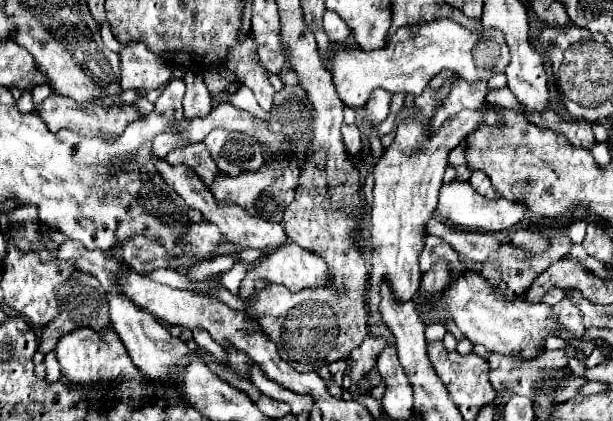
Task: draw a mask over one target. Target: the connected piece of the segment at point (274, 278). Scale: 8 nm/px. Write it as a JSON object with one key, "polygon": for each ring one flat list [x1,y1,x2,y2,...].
{"polygon":[[286,243,284,247,274,249,274,253,266,255,254,269,250,269,250,271,246,273,246,277,244,277,242,283,240,283,238,297,252,299,252,297,256,297,262,289,266,289,266,283,284,285,284,287,288,287,292,293,298,293,298,291,302,291,302,289,306,289,306,287,320,287,320,285,326,281,326,271,328,271,328,267,324,265,324,259,322,259,322,257,316,257,316,253,310,253,310,251,306,251,306,249,300,249,298,245]]}

